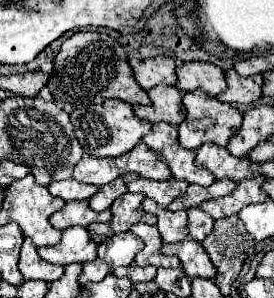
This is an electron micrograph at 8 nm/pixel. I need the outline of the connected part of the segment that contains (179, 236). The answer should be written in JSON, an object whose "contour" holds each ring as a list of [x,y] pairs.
{"contour":[[[152,199],[142,201],[142,209],[158,217],[158,231],[162,235],[164,243],[178,243],[188,237],[188,227],[186,227],[186,211],[168,211],[160,209]]]}

